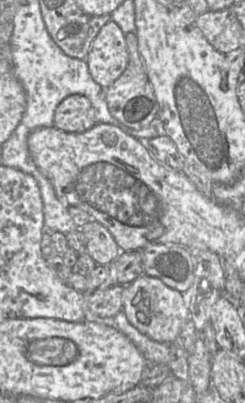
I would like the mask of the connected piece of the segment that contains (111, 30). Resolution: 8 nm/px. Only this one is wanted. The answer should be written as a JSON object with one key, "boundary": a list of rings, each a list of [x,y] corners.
{"boundary":[[[114,21],[106,23],[95,37],[85,58],[93,80],[107,88],[128,66],[125,33]]]}

